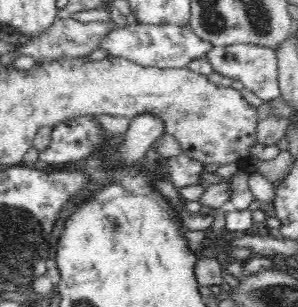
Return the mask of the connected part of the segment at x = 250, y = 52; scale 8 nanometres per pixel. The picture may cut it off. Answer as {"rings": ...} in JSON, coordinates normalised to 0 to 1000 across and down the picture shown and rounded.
{"rings":[[[799,140],[758,153],[718,147],[695,189],[711,212],[718,251],[745,244],[782,261],[802,261],[819,274],[815,283],[839,290],[879,329],[909,332],[926,316],[943,313],[930,163],[842,140]]]}

